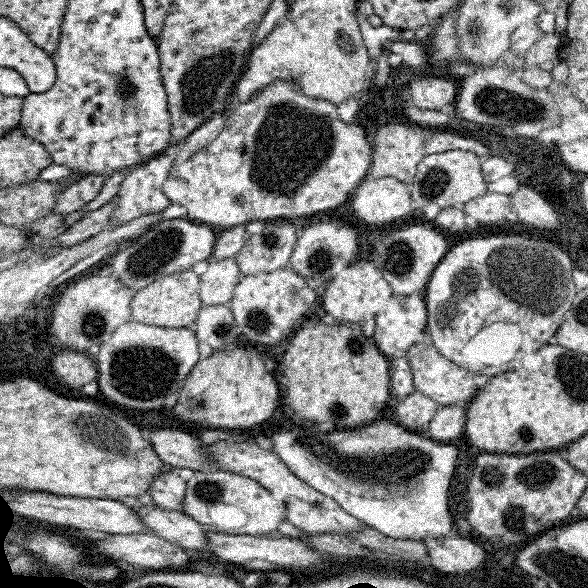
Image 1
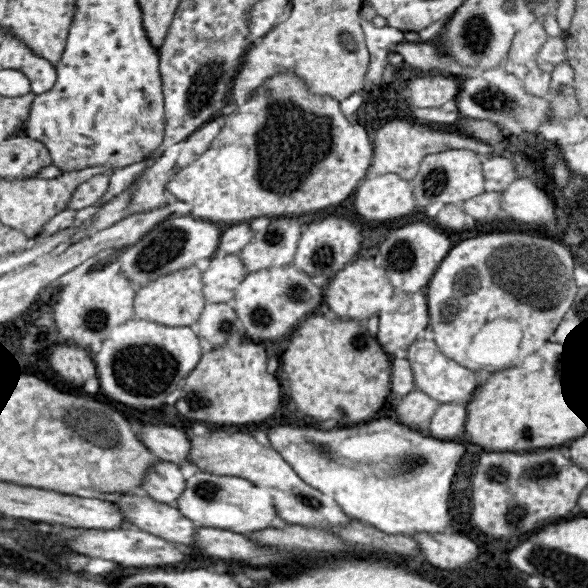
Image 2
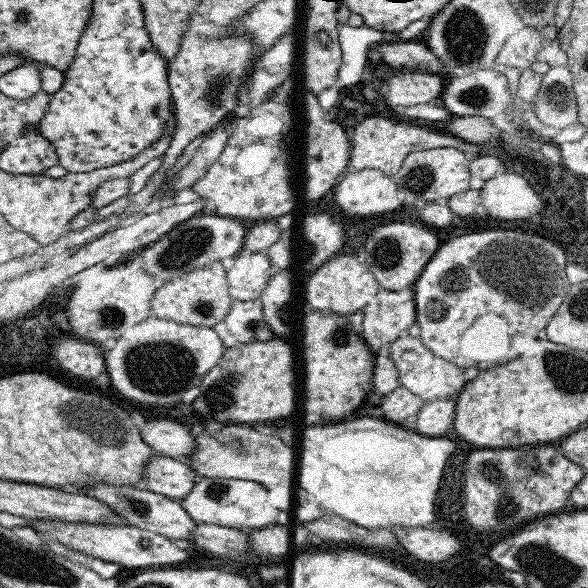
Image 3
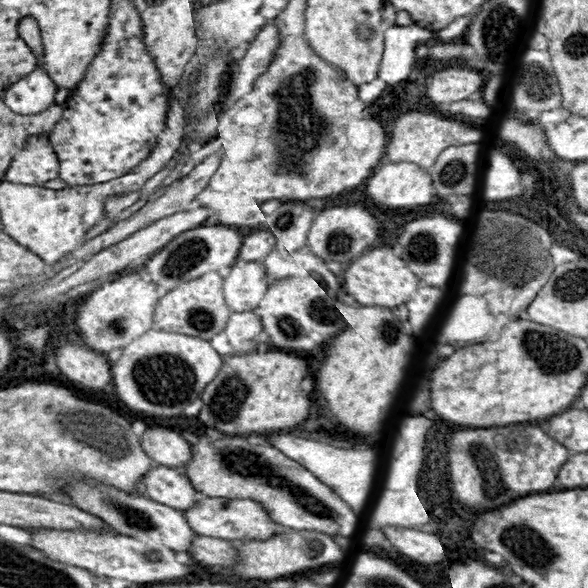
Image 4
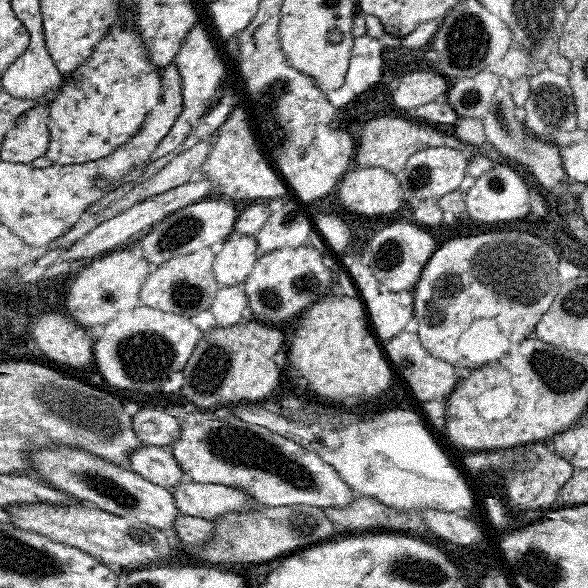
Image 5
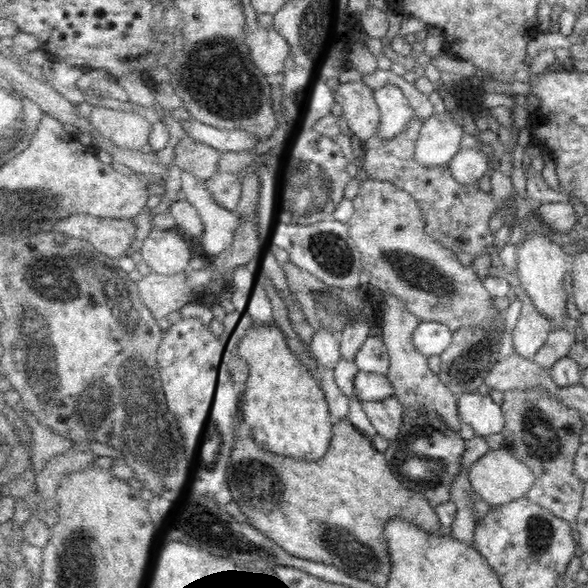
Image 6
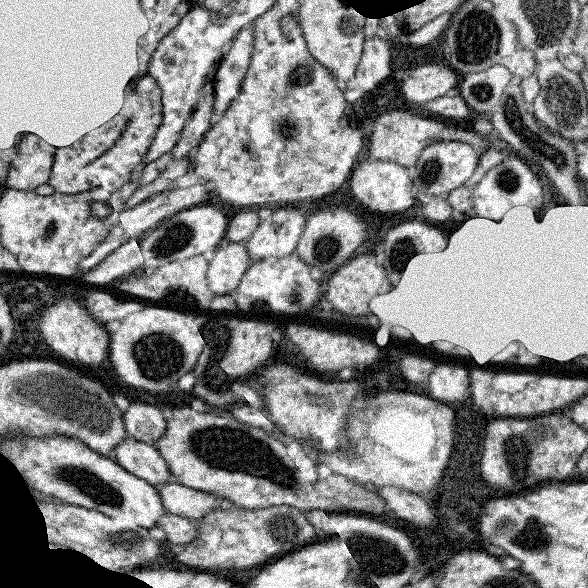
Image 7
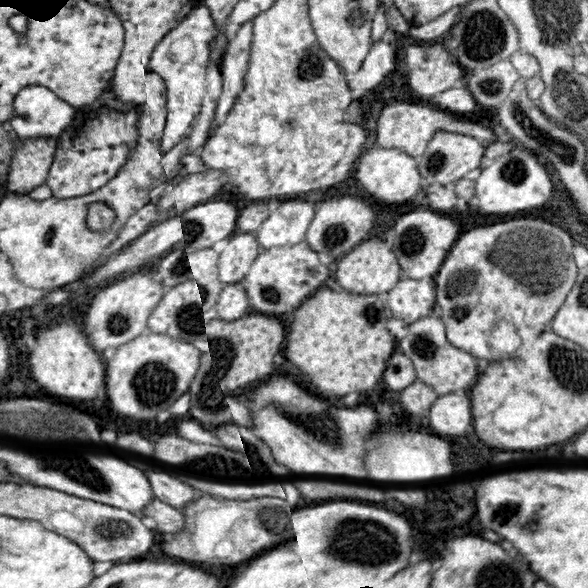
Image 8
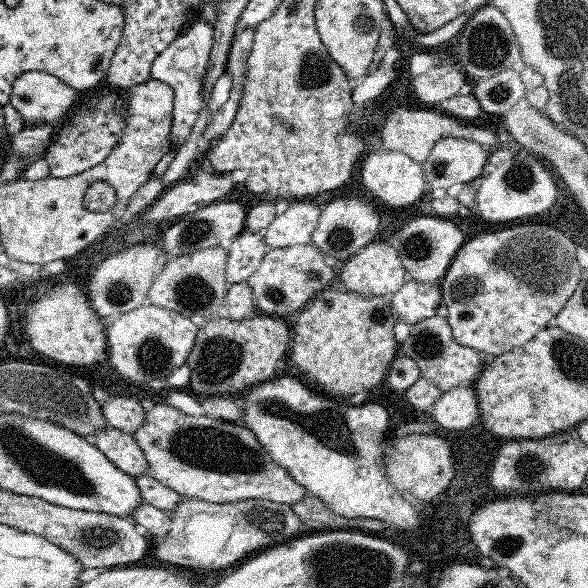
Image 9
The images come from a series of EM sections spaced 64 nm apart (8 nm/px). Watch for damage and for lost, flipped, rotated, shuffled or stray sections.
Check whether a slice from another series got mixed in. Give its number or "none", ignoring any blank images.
6

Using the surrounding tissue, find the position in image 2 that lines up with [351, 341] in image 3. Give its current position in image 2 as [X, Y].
[371, 342]

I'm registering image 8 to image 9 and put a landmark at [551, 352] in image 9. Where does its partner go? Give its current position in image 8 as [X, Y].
[547, 357]

